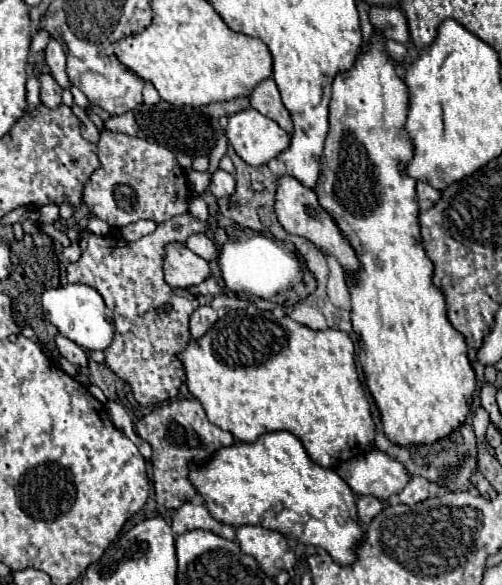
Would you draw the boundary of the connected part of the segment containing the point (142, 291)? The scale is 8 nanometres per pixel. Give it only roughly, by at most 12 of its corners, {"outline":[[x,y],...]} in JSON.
{"outline":[[190,213],[130,243],[88,237],[68,283],[114,311],[106,365],[144,407],[178,395],[192,293],[164,281]]}

